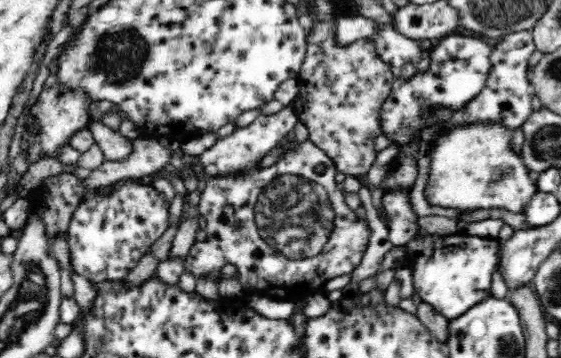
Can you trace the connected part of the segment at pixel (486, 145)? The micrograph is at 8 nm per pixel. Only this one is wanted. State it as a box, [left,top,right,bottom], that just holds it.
[423,121,537,215]

